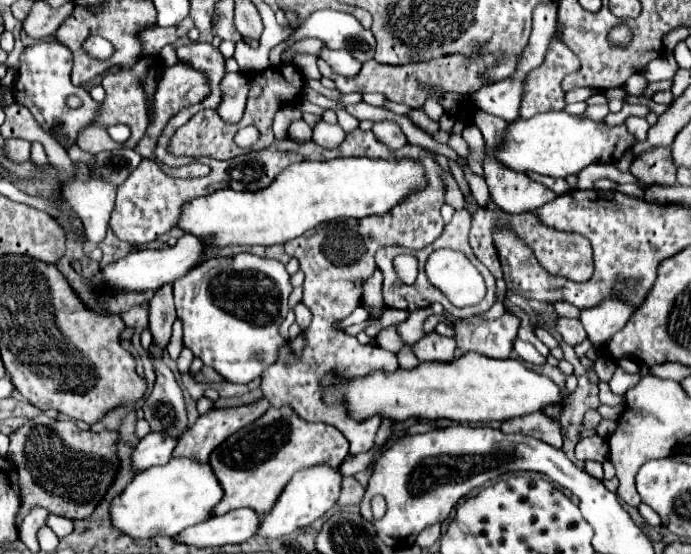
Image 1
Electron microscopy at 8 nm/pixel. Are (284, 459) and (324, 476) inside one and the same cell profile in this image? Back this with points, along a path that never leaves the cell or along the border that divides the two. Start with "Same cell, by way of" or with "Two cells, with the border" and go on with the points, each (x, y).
Two cells, with the border (260, 515), (267, 514), (273, 508), (282, 489), (297, 472), (320, 465), (338, 469)

